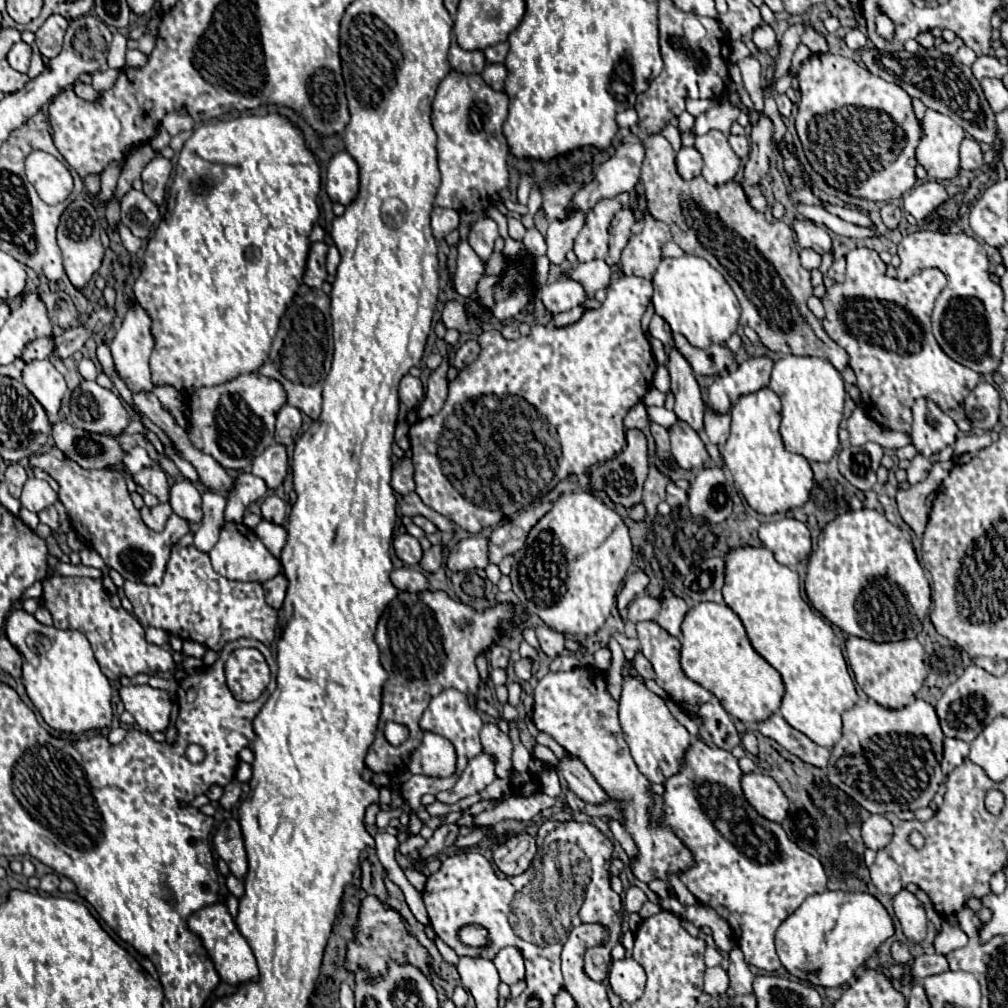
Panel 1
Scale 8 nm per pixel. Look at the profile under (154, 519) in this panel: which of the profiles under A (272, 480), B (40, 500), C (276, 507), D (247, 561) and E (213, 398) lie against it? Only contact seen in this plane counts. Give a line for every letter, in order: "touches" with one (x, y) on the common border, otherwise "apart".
A: apart
B: apart
C: apart
D: apart
E: apart

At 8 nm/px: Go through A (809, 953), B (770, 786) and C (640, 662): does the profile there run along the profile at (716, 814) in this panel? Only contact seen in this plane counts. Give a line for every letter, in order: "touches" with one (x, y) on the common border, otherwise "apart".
A: touches (785, 920)
B: touches (753, 806)
C: apart

